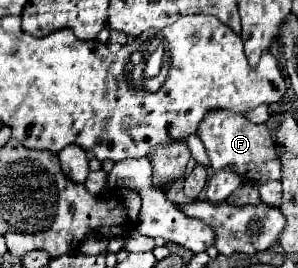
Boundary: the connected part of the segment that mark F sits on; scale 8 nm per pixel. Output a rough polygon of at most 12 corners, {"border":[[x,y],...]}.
{"border":[[209,112],[199,138],[213,170],[259,184],[281,180],[271,130]]}

